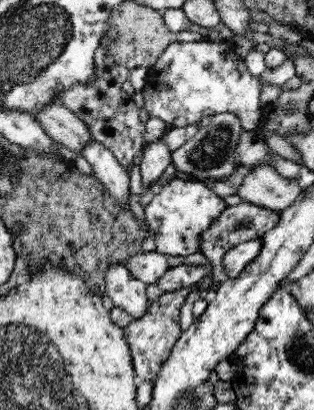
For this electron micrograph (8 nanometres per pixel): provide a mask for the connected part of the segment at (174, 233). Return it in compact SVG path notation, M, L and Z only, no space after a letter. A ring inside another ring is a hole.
M181 175L167 181L151 203L144 206L147 222L152 228L156 252L172 258L188 257L201 253L201 232L207 230L227 208L223 197L219 197L204 182L193 181Z

